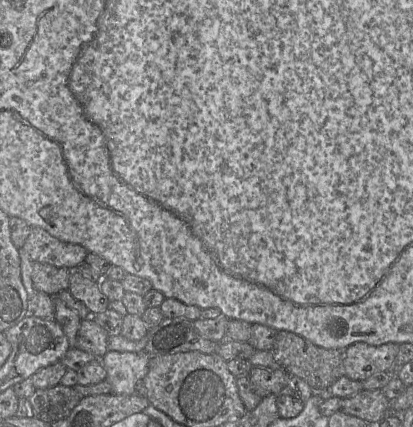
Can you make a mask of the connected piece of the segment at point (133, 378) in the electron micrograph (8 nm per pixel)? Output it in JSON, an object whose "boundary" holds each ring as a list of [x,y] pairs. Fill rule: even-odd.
{"boundary":[[[108,350],[99,360],[106,371],[105,380],[111,387],[111,393],[118,395],[135,394],[135,385],[142,381],[148,372],[150,357],[145,352],[119,352]]]}

